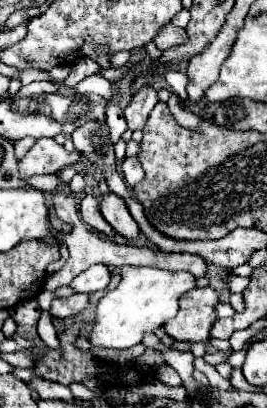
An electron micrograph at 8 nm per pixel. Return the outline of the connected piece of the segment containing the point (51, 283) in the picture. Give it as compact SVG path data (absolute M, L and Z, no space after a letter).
M55 191L53 193L53 203L55 203L55 211L57 211L57 217L65 223L71 225L71 232L69 234L62 234L55 228L52 228L52 234L61 239L65 243L65 247L69 249L69 259L67 263L57 271L53 273L51 277L47 277L47 291L55 291L57 287L61 285L69 285L71 279L75 275L79 275L81 271L85 271L87 267L95 265L95 263L103 263L103 265L109 265L109 267L123 267L123 265L145 265L145 267L159 267L159 269L169 269L169 271L189 271L191 275L195 277L203 277L205 275L205 267L207 263L197 257L197 255L189 255L189 253L165 253L161 249L151 249L151 247L137 247L137 245L117 245L113 243L111 239L107 237L101 237L101 235L95 235L93 231L89 231L89 227L79 219L77 215L77 203L75 203L75 197L73 195L65 195L61 191Z

